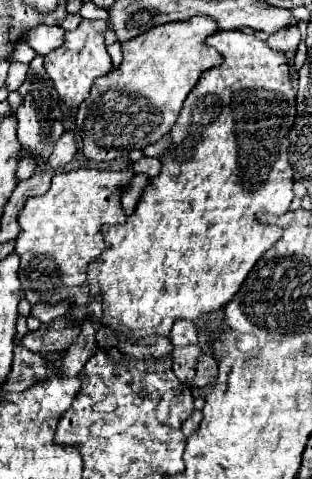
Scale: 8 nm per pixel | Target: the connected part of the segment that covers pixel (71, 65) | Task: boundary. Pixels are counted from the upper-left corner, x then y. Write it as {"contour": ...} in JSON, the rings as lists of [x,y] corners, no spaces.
{"contour":[[[82,20],[76,30],[70,30],[64,34],[64,44],[60,48],[44,56],[46,72],[52,78],[54,88],[60,94],[60,100],[68,108],[78,106],[88,96],[92,82],[98,76],[104,76],[106,72],[110,72],[112,68],[112,60],[104,44],[104,32],[106,32],[106,20]]]}

